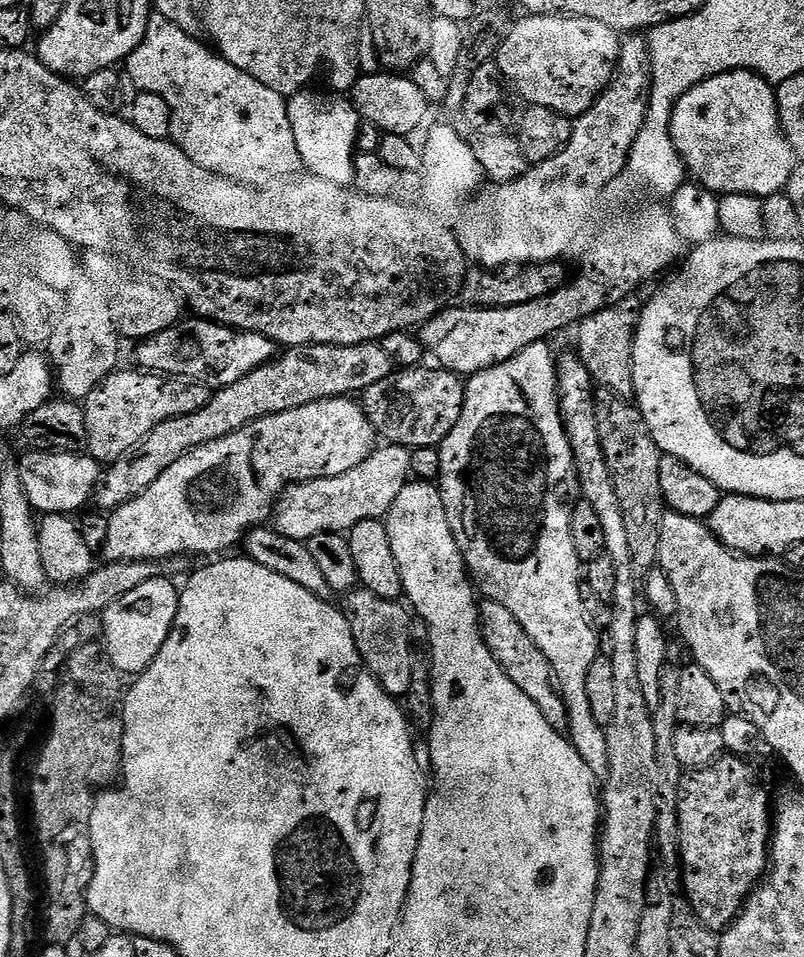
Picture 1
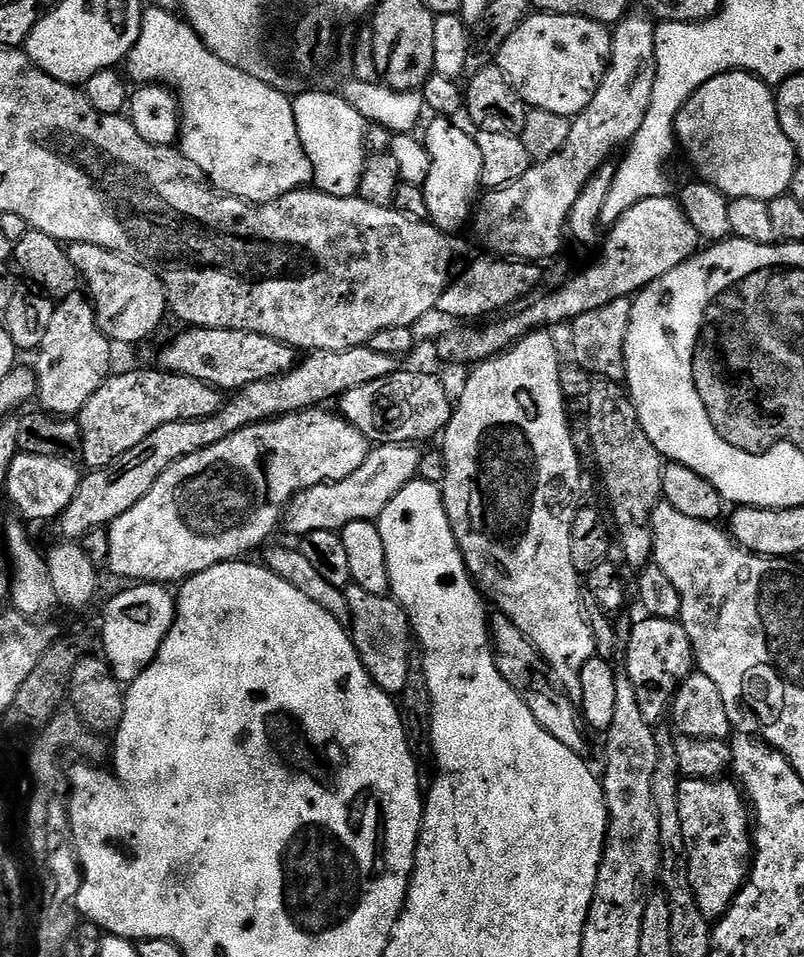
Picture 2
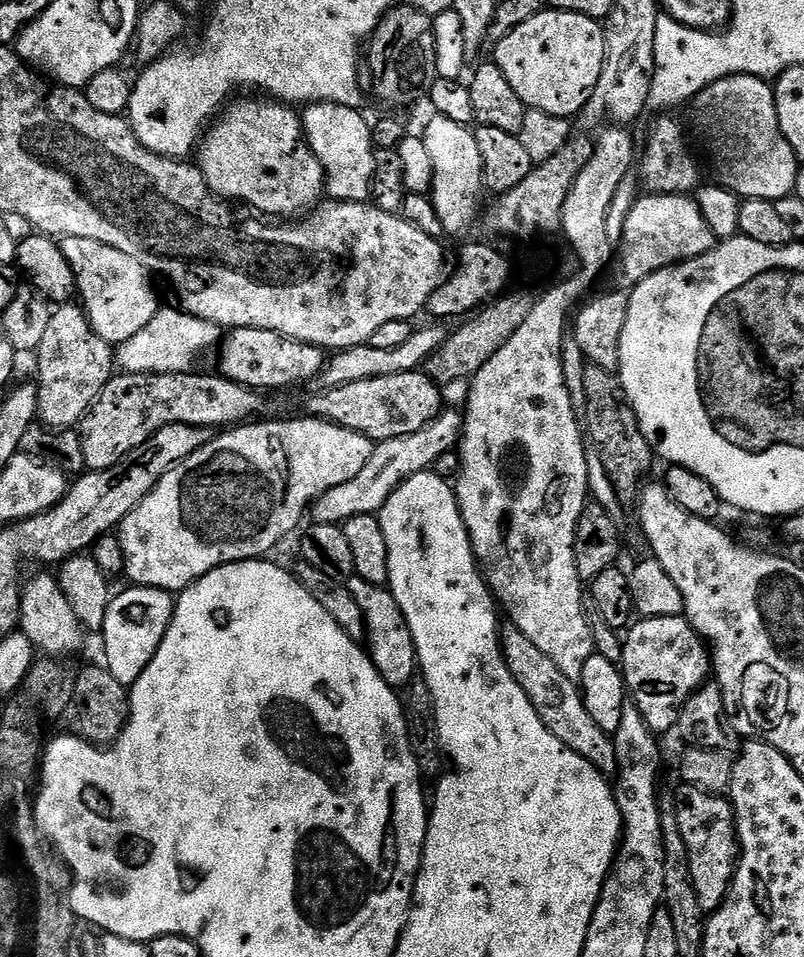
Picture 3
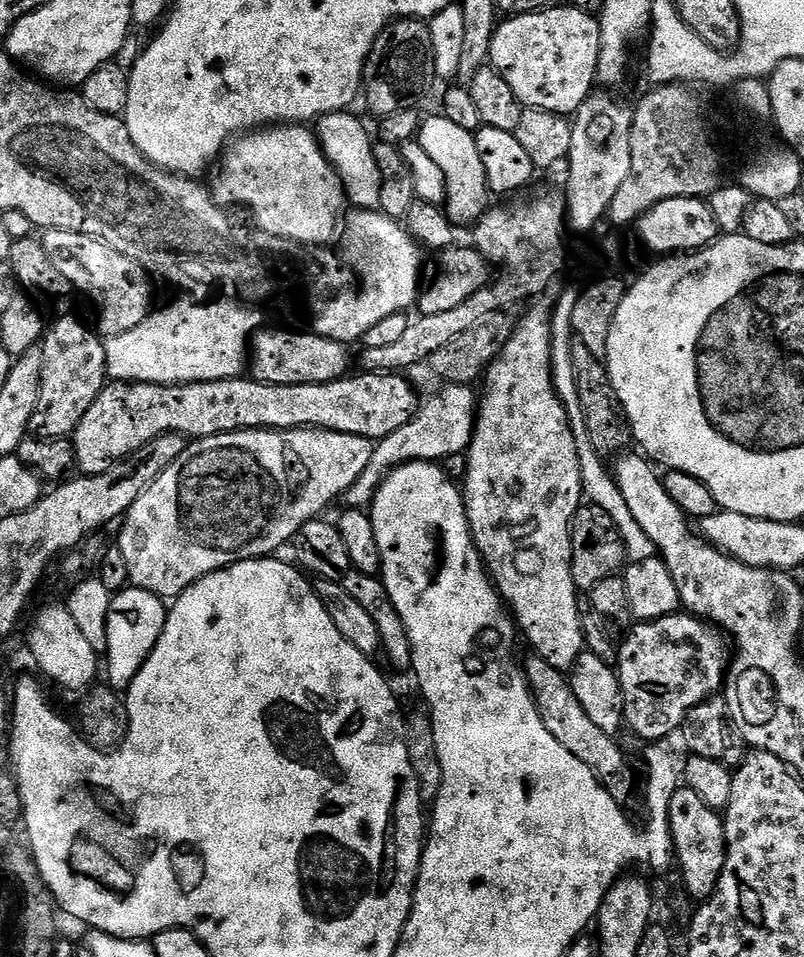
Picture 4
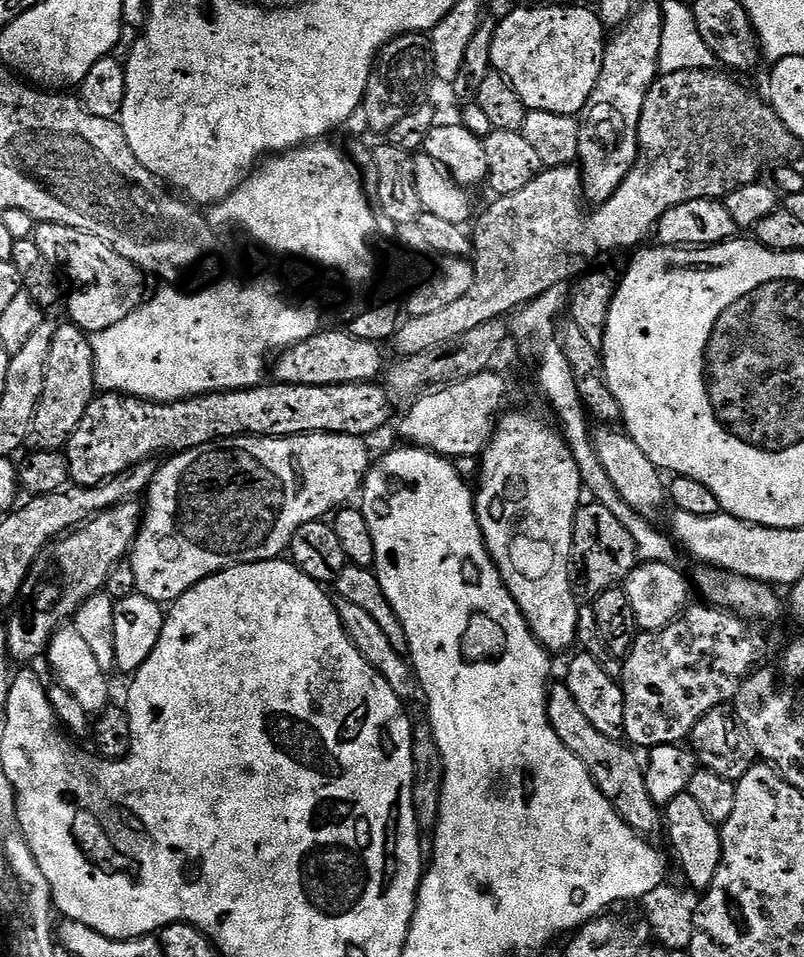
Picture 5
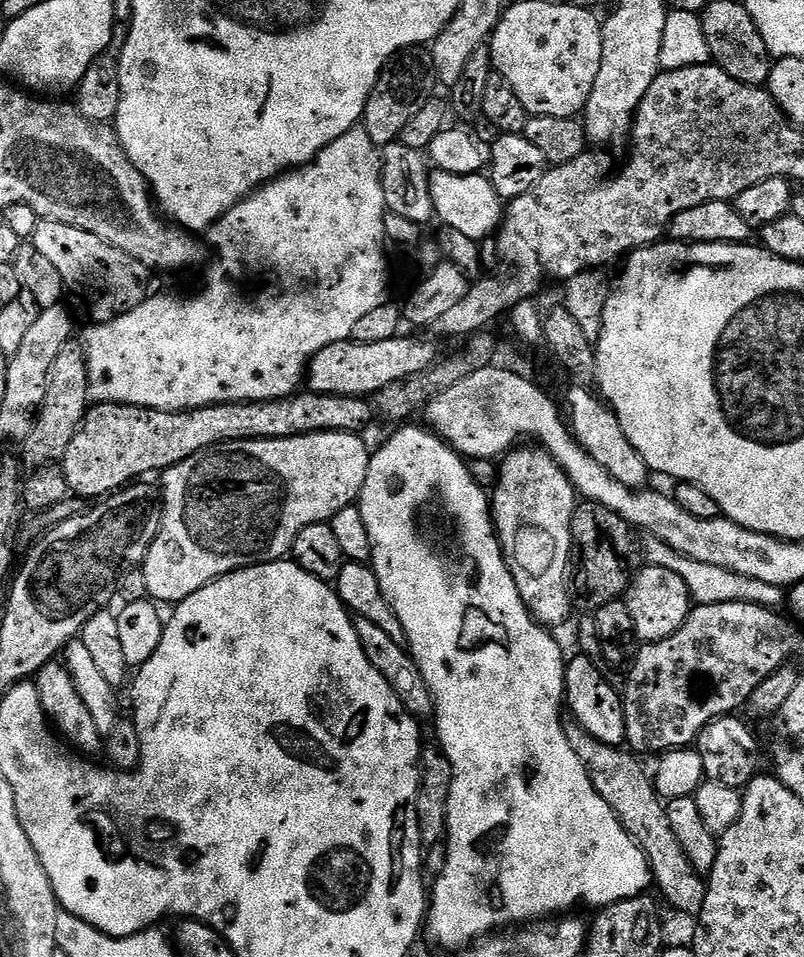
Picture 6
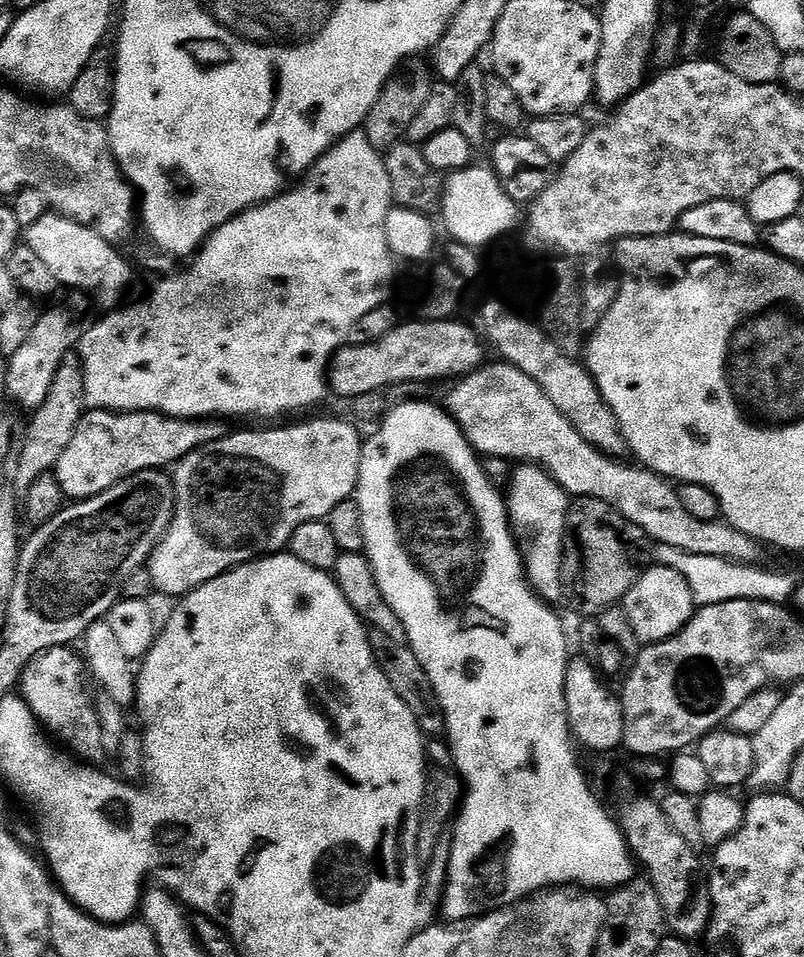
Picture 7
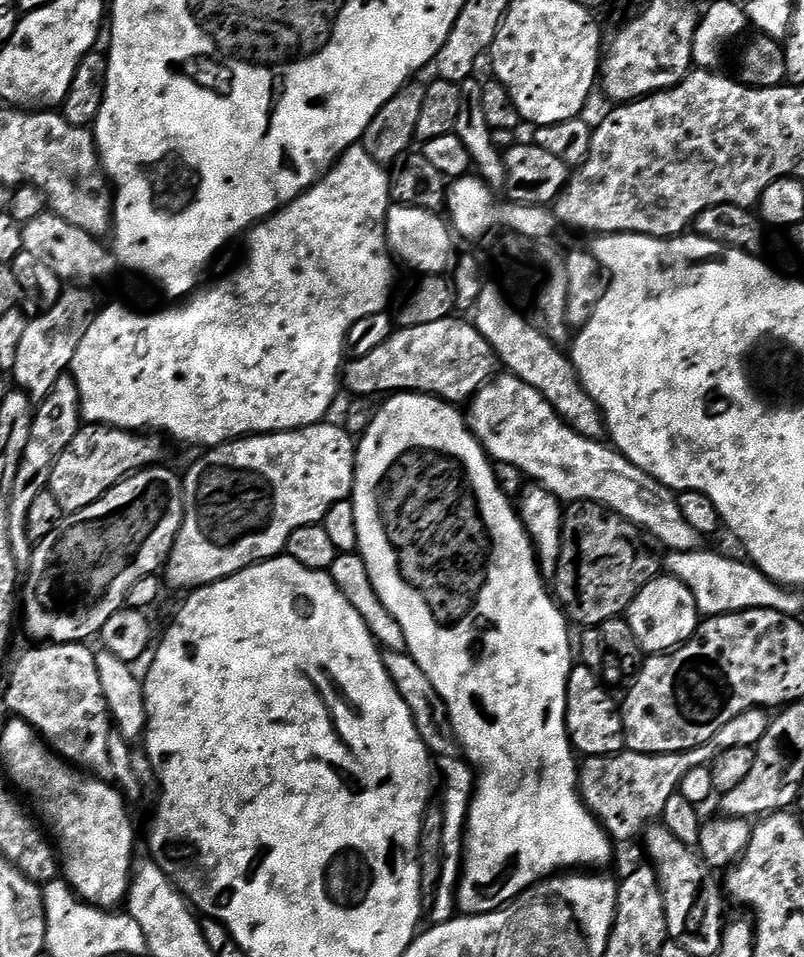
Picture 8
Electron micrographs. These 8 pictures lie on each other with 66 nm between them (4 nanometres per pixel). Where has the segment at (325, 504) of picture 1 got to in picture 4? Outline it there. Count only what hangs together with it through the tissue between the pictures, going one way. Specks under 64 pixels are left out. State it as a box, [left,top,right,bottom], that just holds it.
[342,384,478,509]

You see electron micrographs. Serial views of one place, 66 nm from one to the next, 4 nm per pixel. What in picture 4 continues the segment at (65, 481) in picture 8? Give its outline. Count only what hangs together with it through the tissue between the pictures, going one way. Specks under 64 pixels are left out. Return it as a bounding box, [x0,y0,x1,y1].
[70,370,422,476]

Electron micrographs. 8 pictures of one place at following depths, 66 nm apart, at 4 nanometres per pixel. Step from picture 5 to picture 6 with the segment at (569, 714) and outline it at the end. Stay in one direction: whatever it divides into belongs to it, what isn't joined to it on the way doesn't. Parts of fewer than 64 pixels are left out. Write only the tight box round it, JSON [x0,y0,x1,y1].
[564,722,708,913]

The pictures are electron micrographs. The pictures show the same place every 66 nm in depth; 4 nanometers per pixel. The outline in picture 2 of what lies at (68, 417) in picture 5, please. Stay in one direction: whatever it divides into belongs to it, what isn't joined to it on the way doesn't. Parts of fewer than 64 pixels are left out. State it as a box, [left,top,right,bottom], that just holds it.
[35,294,113,417]

